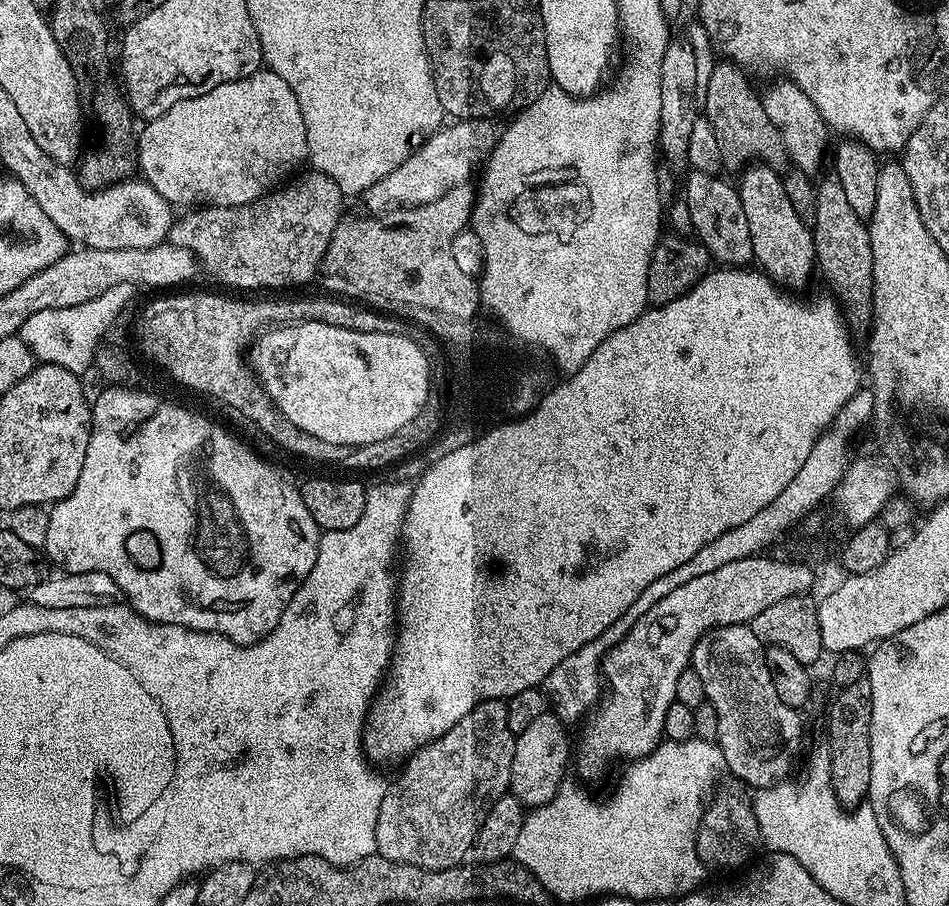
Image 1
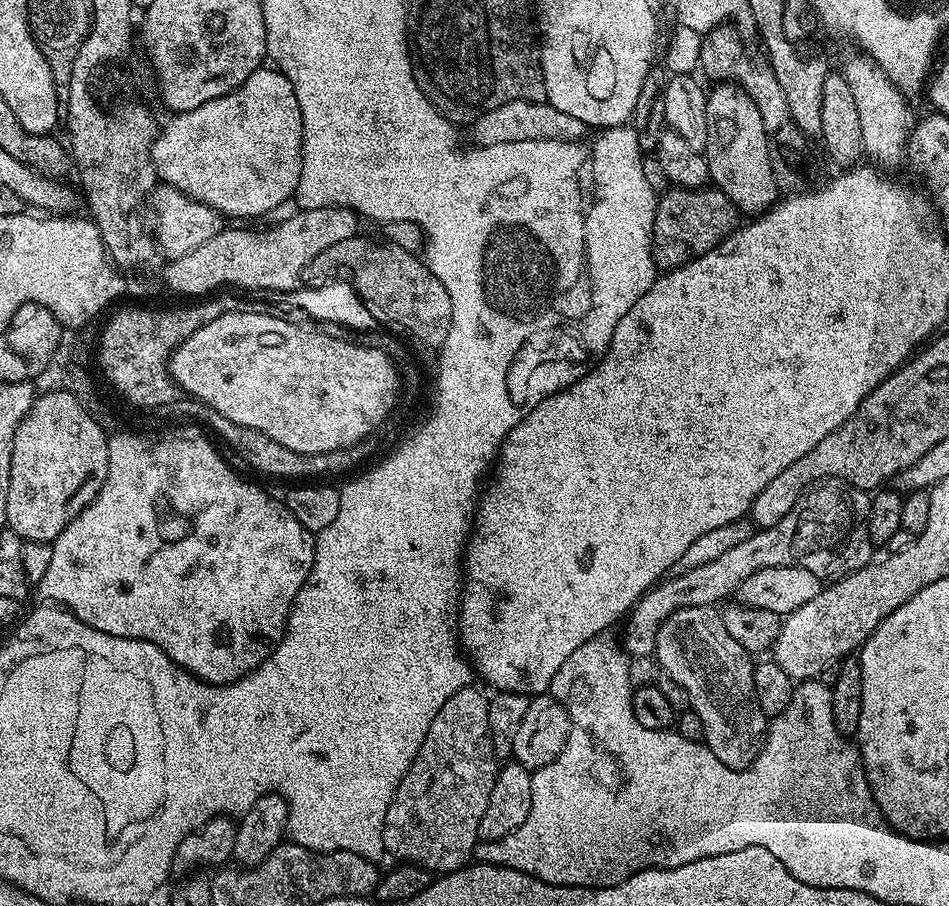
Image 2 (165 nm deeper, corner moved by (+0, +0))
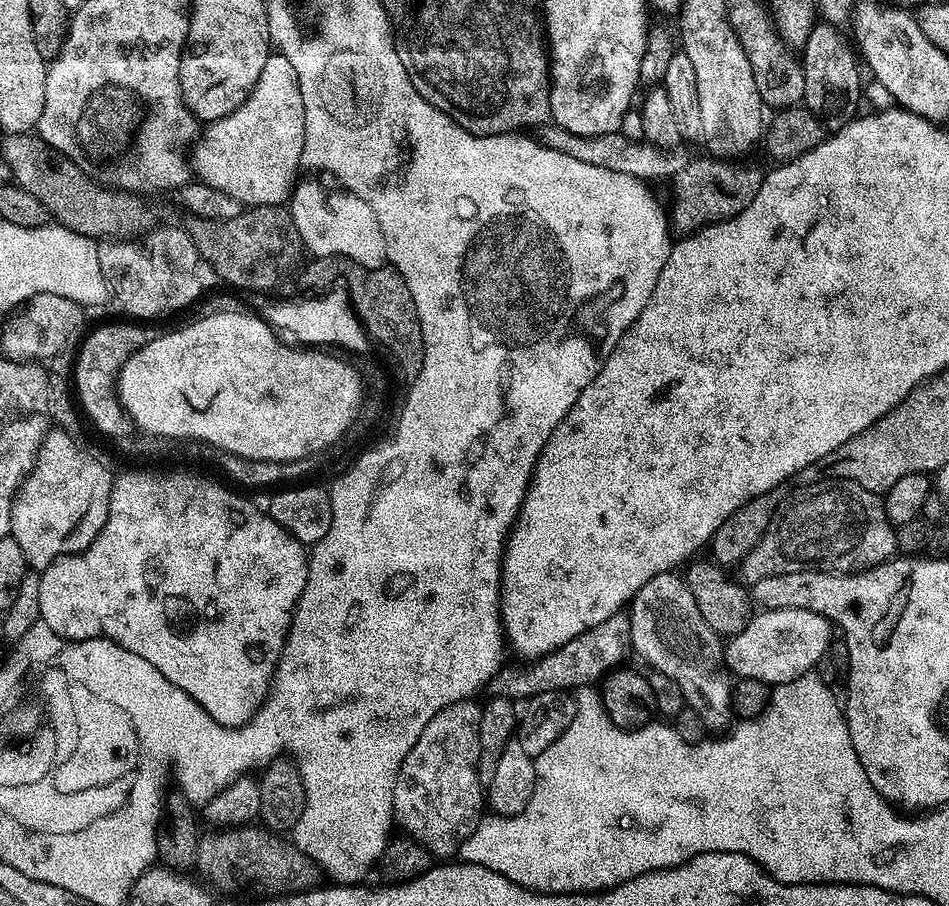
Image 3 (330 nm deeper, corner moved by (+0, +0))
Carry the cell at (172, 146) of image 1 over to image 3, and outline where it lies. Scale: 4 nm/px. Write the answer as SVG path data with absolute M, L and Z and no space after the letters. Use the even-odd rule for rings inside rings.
M278 50L273 51L266 58L266 66L262 66L262 74L258 78L258 82L254 86L254 90L246 98L246 102L230 113L226 118L211 121L203 129L202 137L194 148L194 170L203 183L214 186L214 190L222 190L222 194L230 194L230 198L234 198L242 206L255 206L258 204L274 204L283 205L291 196L293 189L298 183L299 172L302 171L300 159L302 158L302 146L304 145L304 135L306 134L306 114L302 106L302 90L298 86L298 74L294 74L294 66L290 66L288 59Z

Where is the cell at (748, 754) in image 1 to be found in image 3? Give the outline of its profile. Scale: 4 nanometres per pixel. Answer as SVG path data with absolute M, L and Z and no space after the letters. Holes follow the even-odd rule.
M670 571L650 578L650 582L646 582L646 586L642 586L642 590L638 590L638 594L632 597L626 615L630 622L631 651L637 652L645 660L643 663L647 667L656 668L662 674L666 674L666 678L674 678L674 682L678 682L685 705L694 709L698 718L702 718L705 729L727 729L728 719L733 719L734 713L732 684L722 671L722 640L713 628L706 626L702 614L698 614L698 602L694 602L694 594L690 594L690 590L684 585L683 575Z

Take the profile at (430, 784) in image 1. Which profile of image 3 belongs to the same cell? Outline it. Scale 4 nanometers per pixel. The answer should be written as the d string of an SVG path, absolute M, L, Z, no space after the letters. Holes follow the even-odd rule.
M459 700L434 714L422 730L422 738L414 742L414 750L406 754L398 782L394 782L395 823L436 858L455 857L462 842L474 834L486 808L486 792L476 769L480 761L478 722L482 722L481 705L476 702Z

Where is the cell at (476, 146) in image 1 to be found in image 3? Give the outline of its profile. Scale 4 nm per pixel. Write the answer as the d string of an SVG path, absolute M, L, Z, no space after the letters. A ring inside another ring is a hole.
M548 126L543 129L543 143L558 150L562 154L570 154L570 158L578 158L578 162L590 162L590 166L602 166L606 170L618 170L618 174L630 174L636 180L651 182L675 178L683 170L690 159L689 153L680 152L679 147L659 148L647 140L631 141L620 132L611 132L605 136L575 136L564 128Z

